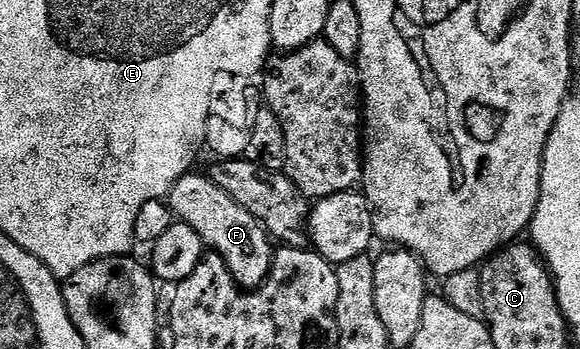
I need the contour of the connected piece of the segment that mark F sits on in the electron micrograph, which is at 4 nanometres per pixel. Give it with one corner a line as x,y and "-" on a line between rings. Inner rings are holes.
198,172
185,174
170,188
167,201
174,215
189,225
202,238
204,245
220,255
233,278
243,288
262,286
273,267
275,242
264,224
247,212
223,188
215,185
212,177

